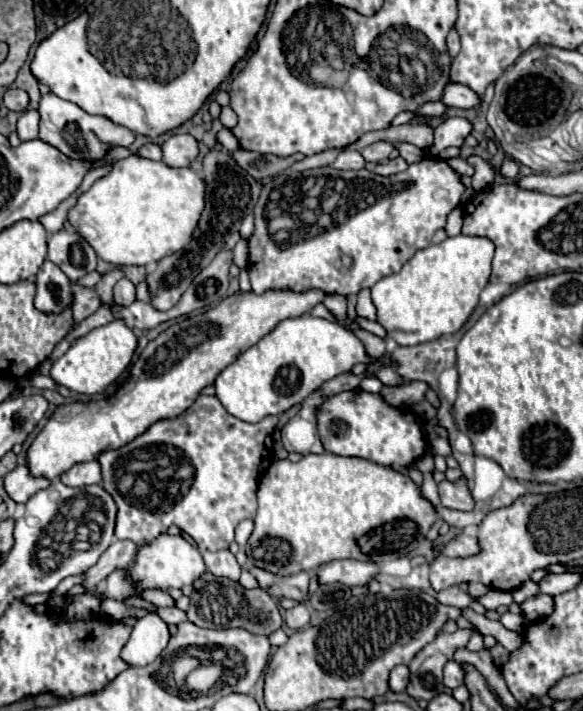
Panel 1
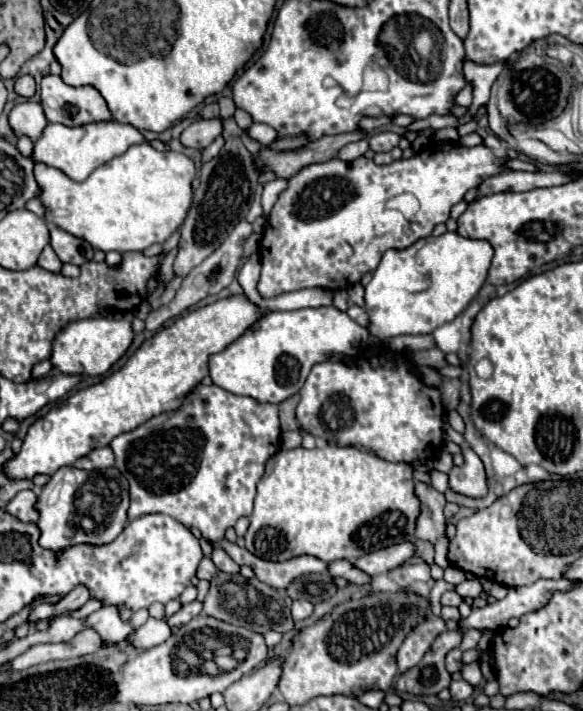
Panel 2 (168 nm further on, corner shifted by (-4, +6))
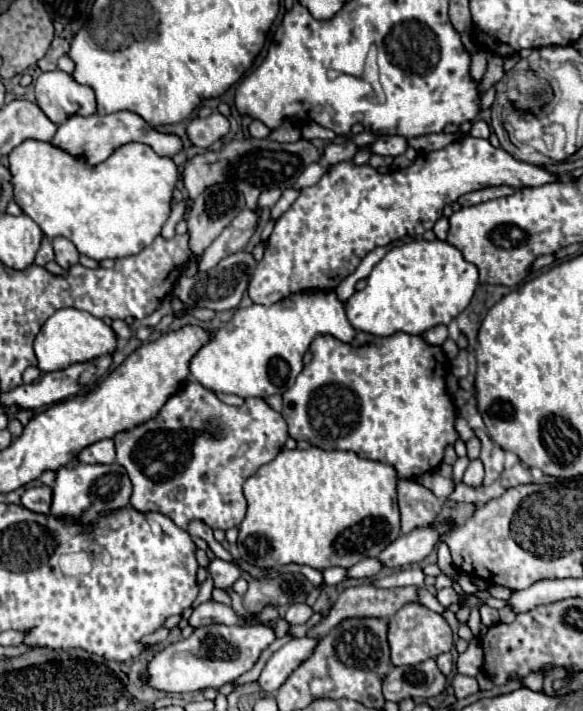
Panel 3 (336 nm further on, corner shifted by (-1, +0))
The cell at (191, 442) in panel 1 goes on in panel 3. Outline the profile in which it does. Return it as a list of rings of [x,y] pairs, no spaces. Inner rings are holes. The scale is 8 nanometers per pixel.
[[[188,379],[184,387],[168,399],[160,413],[114,437],[118,451],[118,465],[122,465],[132,481],[130,505],[140,513],[162,513],[172,519],[180,529],[188,529],[192,521],[202,521],[210,529],[230,529],[238,527],[246,515],[248,503],[242,493],[242,485],[252,477],[264,463],[272,461],[284,447],[288,439],[286,421],[276,413],[264,399],[246,399],[244,405],[232,407],[222,403],[212,391],[200,387],[196,379]]]

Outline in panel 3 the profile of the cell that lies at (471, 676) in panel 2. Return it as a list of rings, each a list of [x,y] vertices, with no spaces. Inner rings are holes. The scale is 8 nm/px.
[[[472,639],[470,645],[468,645],[468,649],[464,653],[460,653],[460,657],[456,661],[456,669],[462,675],[476,677],[480,673],[482,665],[484,665],[484,653],[482,653],[480,641],[478,639]]]

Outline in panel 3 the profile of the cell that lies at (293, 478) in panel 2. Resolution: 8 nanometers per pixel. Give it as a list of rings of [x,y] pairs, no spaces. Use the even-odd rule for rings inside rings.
[[[310,447],[306,451],[282,449],[274,461],[262,465],[256,475],[244,483],[248,513],[238,535],[240,557],[256,567],[284,567],[296,563],[310,565],[314,569],[334,565],[348,569],[366,557],[378,557],[388,543],[400,537],[396,485],[398,475],[392,465],[362,459],[352,451],[324,451],[320,447]]]

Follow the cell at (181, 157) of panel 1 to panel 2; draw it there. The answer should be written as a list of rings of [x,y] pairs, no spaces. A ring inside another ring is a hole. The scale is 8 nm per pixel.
[[[199,119],[191,123],[183,133],[181,133],[181,143],[185,147],[193,149],[203,149],[207,147],[217,135],[223,131],[223,121],[221,119]]]

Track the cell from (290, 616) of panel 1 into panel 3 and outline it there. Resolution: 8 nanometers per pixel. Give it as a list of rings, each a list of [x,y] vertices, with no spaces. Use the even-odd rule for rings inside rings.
[[[294,603],[288,607],[284,619],[290,623],[290,625],[302,625],[306,623],[308,619],[312,617],[312,609],[306,605],[306,603]]]

